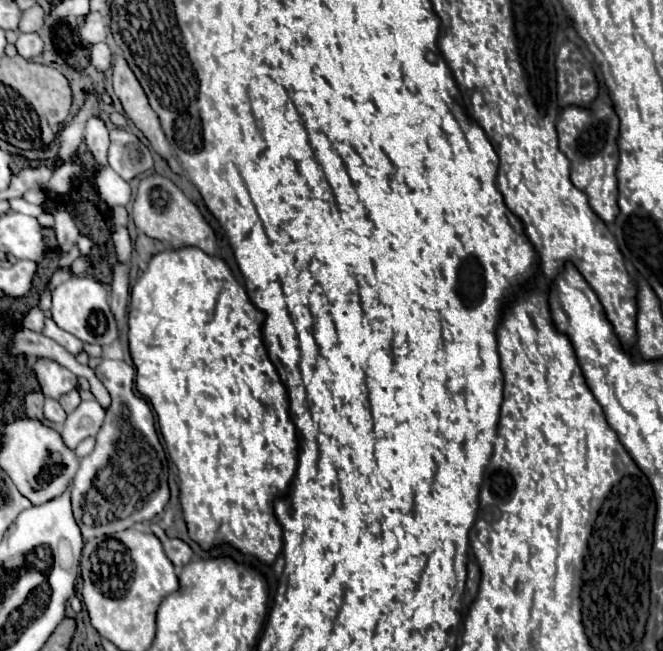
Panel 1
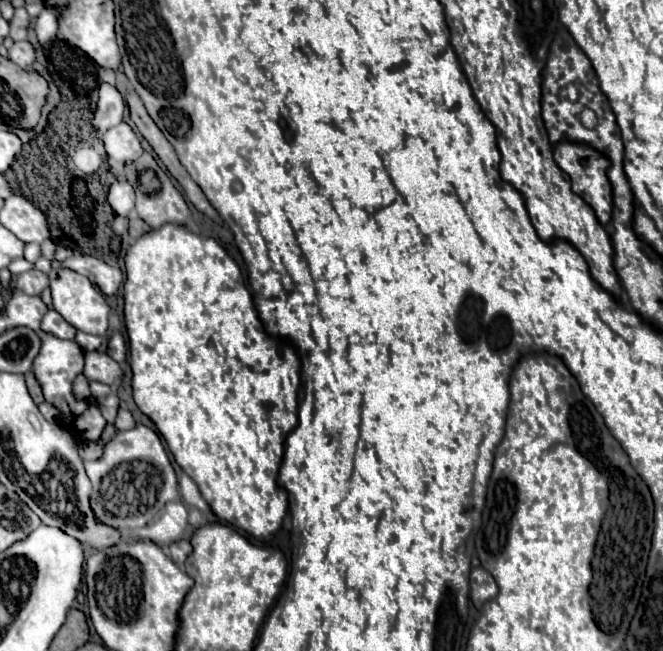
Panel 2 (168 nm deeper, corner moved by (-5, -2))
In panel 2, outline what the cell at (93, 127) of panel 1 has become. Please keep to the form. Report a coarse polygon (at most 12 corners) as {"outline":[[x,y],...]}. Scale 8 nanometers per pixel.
{"outline":[[100,84],[92,126],[102,136],[124,118],[124,98]]}

